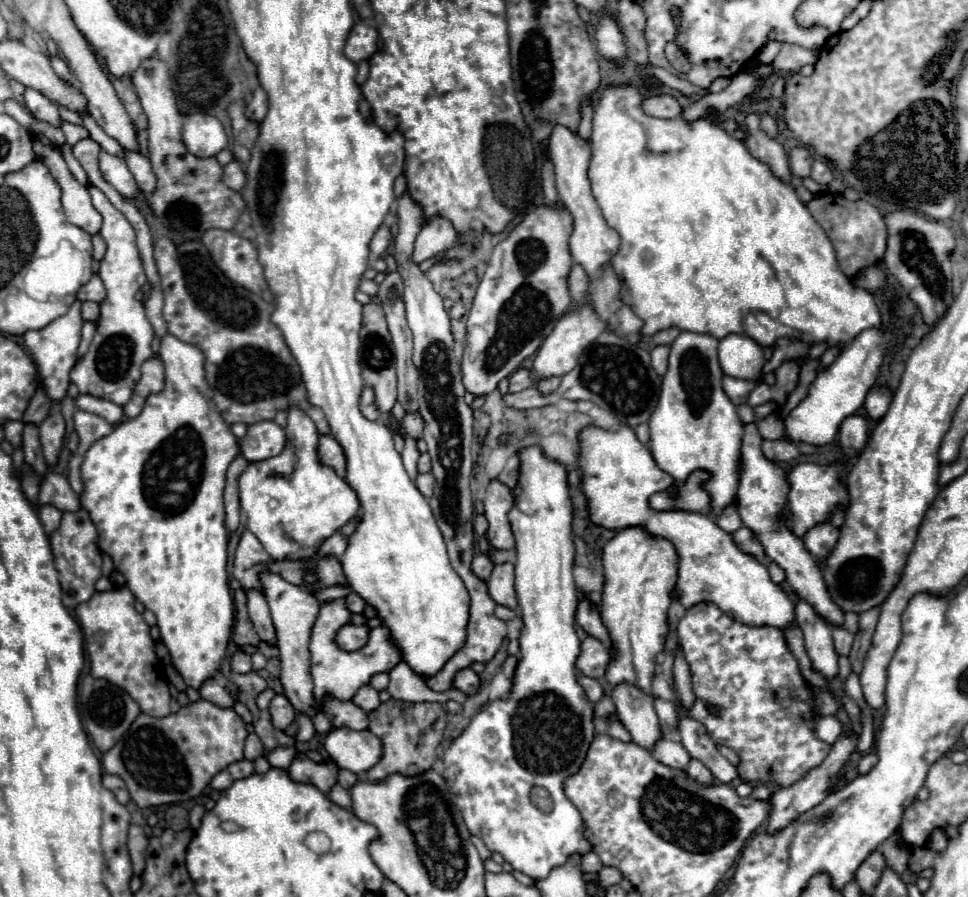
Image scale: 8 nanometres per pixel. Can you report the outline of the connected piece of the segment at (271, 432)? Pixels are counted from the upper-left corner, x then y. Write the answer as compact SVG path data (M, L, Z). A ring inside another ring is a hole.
M262 420L248 426L246 436L240 440L242 456L248 462L278 456L286 444L286 430L274 420Z

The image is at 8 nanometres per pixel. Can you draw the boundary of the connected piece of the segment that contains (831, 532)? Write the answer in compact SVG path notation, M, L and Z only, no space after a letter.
M830 522L814 526L806 536L804 536L804 546L814 558L826 558L832 548L836 546L840 538L840 530L834 528Z

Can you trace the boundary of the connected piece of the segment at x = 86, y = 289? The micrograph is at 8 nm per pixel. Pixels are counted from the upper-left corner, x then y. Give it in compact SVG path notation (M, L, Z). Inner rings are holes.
M94 274L92 278L90 278L90 282L86 282L80 290L78 290L78 300L92 300L92 302L102 302L104 300L104 296L106 296L106 288L104 288L104 284L102 284L102 280L100 280L100 276L98 274Z

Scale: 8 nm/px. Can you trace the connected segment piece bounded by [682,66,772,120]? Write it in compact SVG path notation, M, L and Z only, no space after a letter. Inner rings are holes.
M762 66L756 74L740 72L732 78L728 88L724 88L720 94L706 94L698 102L694 102L690 108L684 108L682 116L686 120L698 120L700 116L704 116L706 112L712 112L712 110L724 112L726 108L742 102L746 94L752 94L762 84L760 76L768 76L770 72L772 72L772 66Z

